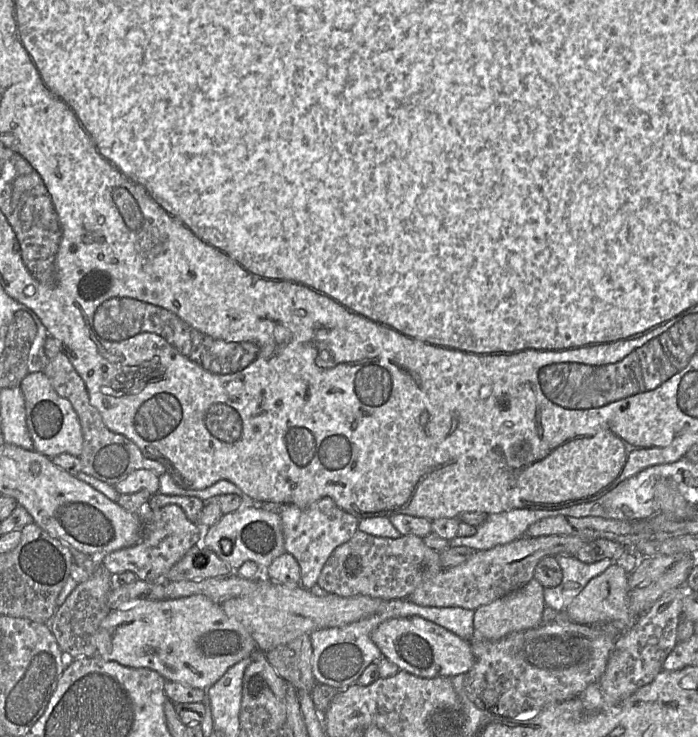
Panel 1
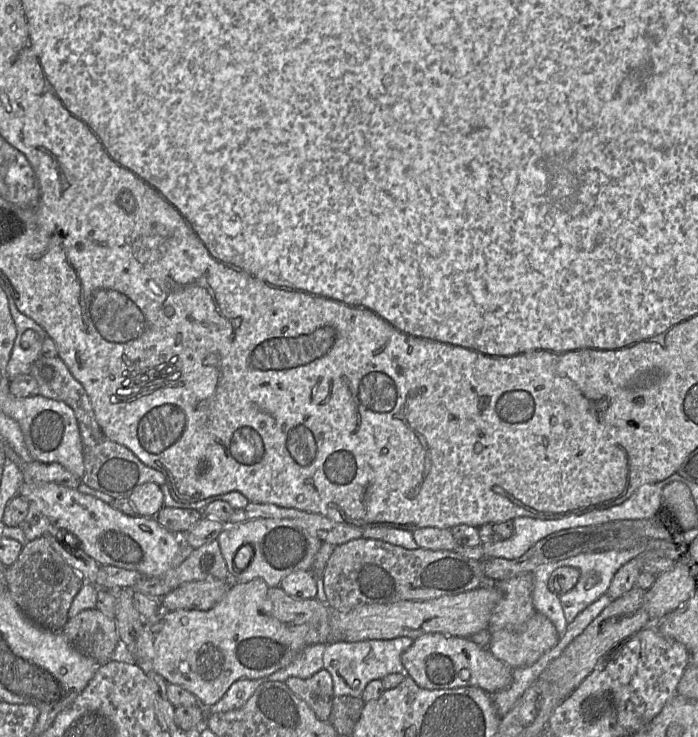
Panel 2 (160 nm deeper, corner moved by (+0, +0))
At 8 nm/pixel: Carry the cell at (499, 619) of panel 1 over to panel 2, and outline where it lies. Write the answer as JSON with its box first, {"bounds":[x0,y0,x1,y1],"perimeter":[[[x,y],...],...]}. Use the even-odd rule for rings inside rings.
{"bounds":[487,611,559,669],"perimeter":[[[536,611],[521,629],[491,632],[487,648],[496,658],[514,669],[537,662],[557,645],[559,638],[553,623]]]}

